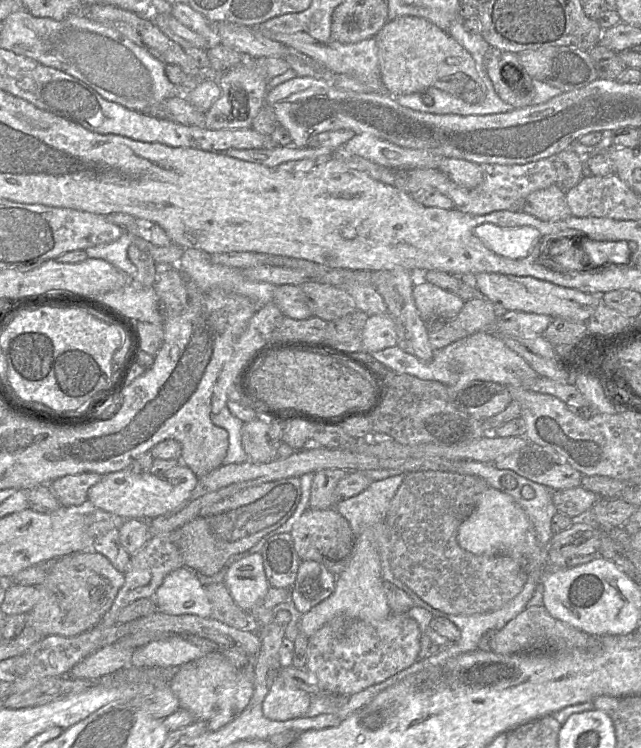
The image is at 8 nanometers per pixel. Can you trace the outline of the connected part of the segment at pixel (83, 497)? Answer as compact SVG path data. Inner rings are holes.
M98 473L65 475L53 480L49 485L60 505L69 508L85 508L90 487L101 480Z

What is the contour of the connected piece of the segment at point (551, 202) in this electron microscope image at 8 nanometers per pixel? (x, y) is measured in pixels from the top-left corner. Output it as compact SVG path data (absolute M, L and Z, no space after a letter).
M556 185L530 193L522 212L542 221L557 221L572 216L565 192Z

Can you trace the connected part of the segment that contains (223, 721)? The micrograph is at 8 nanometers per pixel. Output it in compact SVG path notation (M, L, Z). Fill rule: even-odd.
M216 650L187 662L176 670L169 688L179 700L180 708L188 710L196 721L204 721L215 732L232 722L247 707L254 694L255 671L248 663L245 669L232 665Z

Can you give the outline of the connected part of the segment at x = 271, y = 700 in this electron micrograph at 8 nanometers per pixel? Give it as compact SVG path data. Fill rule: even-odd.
M279 674L263 700L262 713L273 721L306 717L311 695L289 683Z

